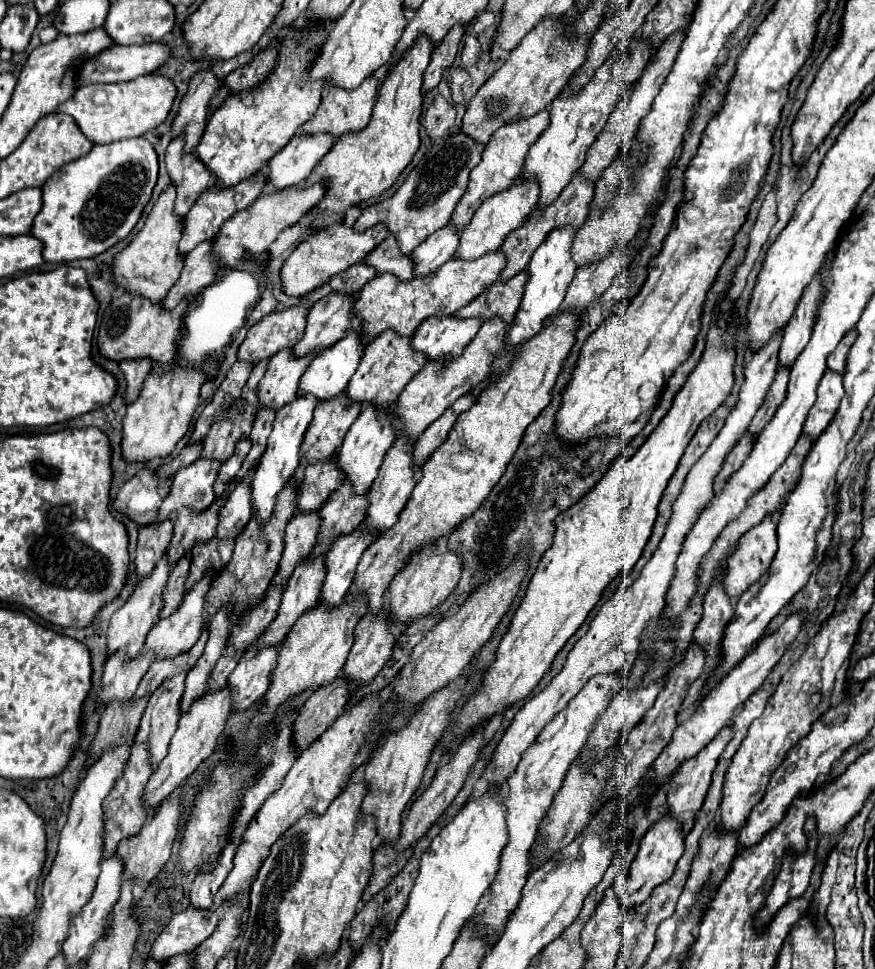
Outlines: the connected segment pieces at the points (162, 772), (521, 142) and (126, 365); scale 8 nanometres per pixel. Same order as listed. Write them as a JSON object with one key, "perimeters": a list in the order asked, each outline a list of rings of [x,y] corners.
{"perimeters":[[[[224,687],[220,693],[210,693],[202,699],[198,699],[198,701],[194,701],[192,707],[186,713],[182,713],[182,717],[178,721],[178,729],[172,737],[168,755],[156,767],[150,781],[146,783],[146,789],[144,789],[144,795],[142,795],[142,807],[148,811],[148,815],[154,815],[158,811],[158,807],[162,805],[162,801],[168,799],[196,771],[196,767],[208,755],[212,755],[212,751],[216,747],[216,739],[222,733],[226,717],[230,715],[230,711],[232,711],[230,691]]],[[[540,111],[538,115],[534,117],[528,117],[528,119],[522,119],[522,121],[514,121],[510,125],[504,125],[500,127],[490,143],[484,147],[484,153],[482,153],[482,161],[478,163],[478,167],[472,169],[470,173],[470,185],[464,193],[464,197],[458,201],[452,217],[450,217],[450,223],[456,225],[458,229],[460,227],[466,227],[472,219],[472,215],[476,213],[476,209],[492,195],[500,193],[500,191],[506,191],[512,183],[516,183],[516,179],[520,177],[520,171],[522,171],[522,165],[524,165],[524,157],[528,153],[528,149],[532,147],[532,143],[536,141],[536,137],[540,137],[540,133],[548,127],[548,111]]],[[[122,361],[120,371],[124,373],[124,379],[126,379],[124,401],[132,403],[138,397],[142,385],[144,385],[144,379],[152,371],[152,363],[150,361]]]]}

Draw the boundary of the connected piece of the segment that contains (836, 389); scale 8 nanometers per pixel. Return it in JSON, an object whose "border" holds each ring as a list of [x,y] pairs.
{"border":[[[826,369],[824,377],[818,385],[818,399],[816,399],[814,407],[810,409],[808,419],[804,423],[804,435],[810,435],[812,439],[820,437],[820,433],[830,425],[832,417],[836,415],[842,397],[844,397],[842,375]]]}

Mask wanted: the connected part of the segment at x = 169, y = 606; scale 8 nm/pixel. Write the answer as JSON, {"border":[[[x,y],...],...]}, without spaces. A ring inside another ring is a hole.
{"border":[[[184,557],[180,559],[180,563],[174,567],[174,571],[170,573],[168,577],[168,583],[164,587],[164,593],[162,593],[162,609],[160,609],[160,615],[158,619],[164,619],[168,617],[184,599],[184,581],[188,577],[188,571],[190,571],[190,559]]]}

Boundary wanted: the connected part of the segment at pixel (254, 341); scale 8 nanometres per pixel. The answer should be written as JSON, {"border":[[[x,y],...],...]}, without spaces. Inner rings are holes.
{"border":[[[290,307],[284,311],[274,311],[266,315],[260,323],[250,327],[250,335],[238,347],[238,361],[258,363],[272,357],[282,349],[294,347],[304,335],[306,327],[306,307]]]}

